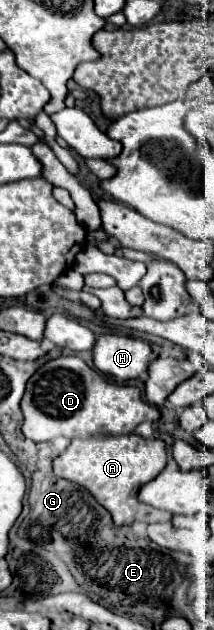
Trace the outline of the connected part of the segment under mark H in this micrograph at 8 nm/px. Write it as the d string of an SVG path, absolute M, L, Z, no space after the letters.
M100 335L96 341L94 365L116 383L148 377L152 349L146 341L126 335Z

